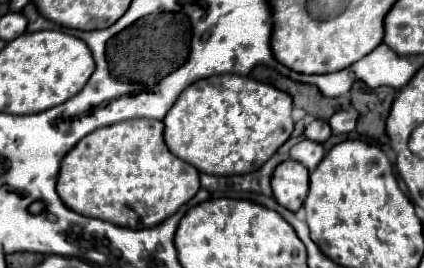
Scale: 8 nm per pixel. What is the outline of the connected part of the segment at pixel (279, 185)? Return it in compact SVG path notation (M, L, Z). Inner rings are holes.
M284 161L276 167L276 171L272 173L272 193L274 199L290 209L290 211L298 211L308 195L308 169L304 169L302 163L298 161Z

